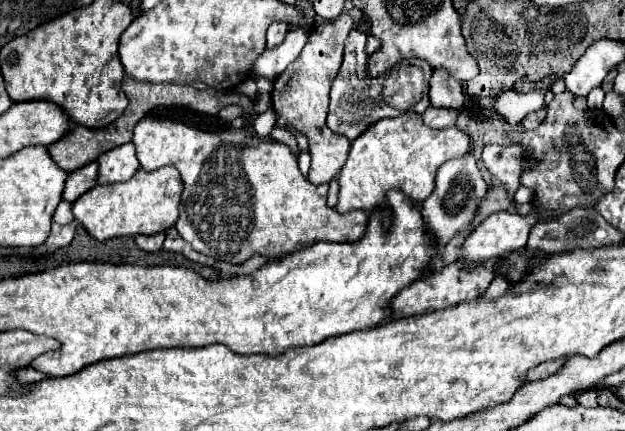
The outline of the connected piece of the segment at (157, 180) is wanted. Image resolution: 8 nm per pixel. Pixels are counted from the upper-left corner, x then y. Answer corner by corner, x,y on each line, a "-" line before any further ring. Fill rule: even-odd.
162,166
152,172
140,168
126,182
108,186
98,184
92,190
88,190
74,202
74,216
96,240
108,240
116,236
158,234
176,224
180,196
182,196
182,178
174,166

